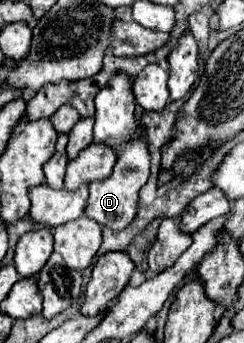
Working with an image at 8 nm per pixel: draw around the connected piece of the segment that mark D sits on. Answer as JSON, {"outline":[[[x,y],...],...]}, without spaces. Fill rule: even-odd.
{"outline":[[[141,137],[129,139],[123,145],[123,149],[121,149],[121,153],[117,157],[113,173],[107,179],[89,185],[89,203],[87,203],[85,215],[89,219],[95,219],[99,225],[107,225],[107,227],[111,227],[115,231],[125,229],[135,219],[139,189],[149,179],[149,165],[151,165],[149,159],[151,159],[151,155],[149,155],[145,139],[141,139]]]}

